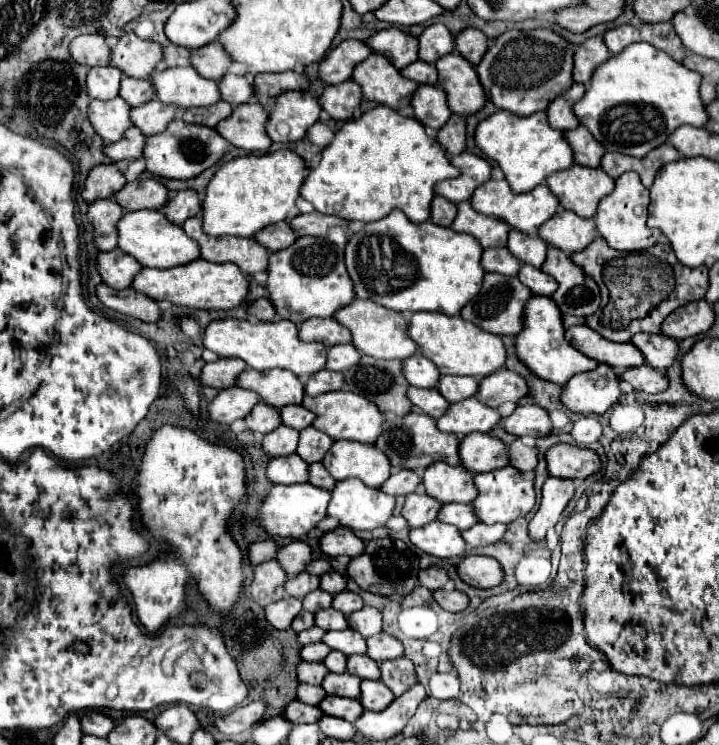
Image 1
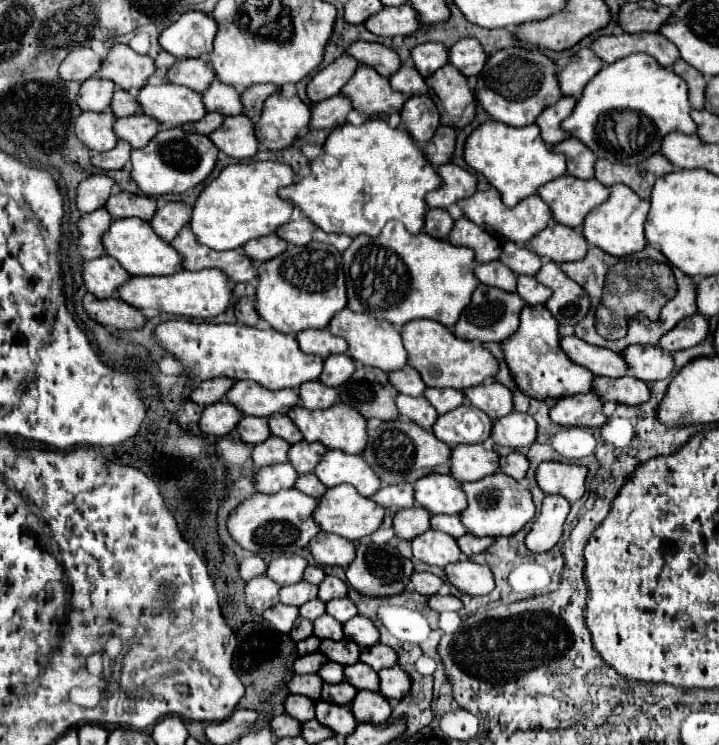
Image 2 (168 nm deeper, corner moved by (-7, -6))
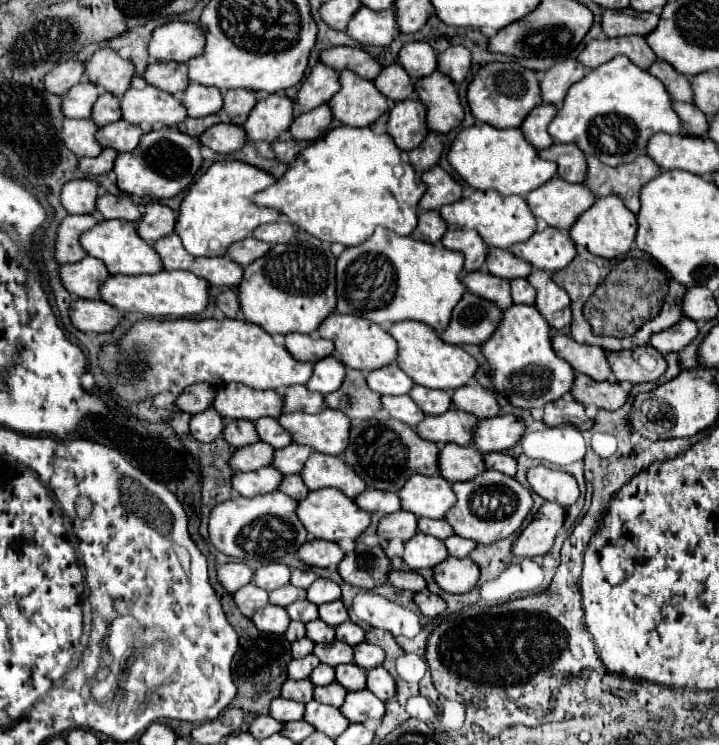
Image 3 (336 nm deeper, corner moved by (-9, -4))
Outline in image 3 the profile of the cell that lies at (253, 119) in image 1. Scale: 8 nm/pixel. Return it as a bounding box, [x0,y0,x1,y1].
[198,122,246,154]

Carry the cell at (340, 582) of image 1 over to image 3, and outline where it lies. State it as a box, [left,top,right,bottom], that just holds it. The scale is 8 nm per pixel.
[308,578,340,606]

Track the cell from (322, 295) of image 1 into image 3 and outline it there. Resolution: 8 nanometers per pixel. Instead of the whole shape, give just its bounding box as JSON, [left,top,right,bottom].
[238,236,336,334]

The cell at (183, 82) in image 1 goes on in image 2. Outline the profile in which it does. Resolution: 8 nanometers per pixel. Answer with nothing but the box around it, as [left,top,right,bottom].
[138,84,206,124]

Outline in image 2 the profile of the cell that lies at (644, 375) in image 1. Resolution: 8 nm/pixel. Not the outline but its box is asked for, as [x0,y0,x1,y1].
[592,376,650,404]

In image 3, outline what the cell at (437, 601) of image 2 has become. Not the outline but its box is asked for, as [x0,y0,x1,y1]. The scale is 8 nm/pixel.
[414,590,446,618]

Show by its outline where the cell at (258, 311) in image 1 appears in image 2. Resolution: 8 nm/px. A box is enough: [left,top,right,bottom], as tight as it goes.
[234,298,260,326]

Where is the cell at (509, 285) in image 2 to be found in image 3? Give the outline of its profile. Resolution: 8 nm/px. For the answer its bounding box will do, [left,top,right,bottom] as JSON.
[462,272,512,310]

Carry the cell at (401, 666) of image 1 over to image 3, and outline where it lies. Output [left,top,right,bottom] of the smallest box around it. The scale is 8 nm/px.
[366,666,396,702]

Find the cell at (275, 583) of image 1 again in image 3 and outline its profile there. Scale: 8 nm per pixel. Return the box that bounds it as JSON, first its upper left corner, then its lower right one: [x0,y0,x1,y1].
[232,582,268,618]

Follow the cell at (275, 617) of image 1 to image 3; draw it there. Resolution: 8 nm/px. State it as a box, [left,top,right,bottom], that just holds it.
[252,606,290,634]

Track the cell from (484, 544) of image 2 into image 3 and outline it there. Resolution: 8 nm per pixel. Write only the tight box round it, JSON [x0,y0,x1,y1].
[444,536,474,558]

